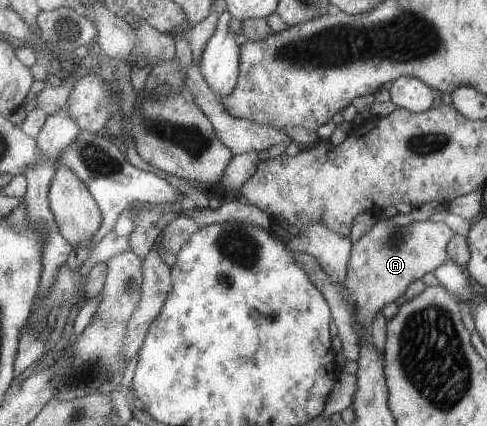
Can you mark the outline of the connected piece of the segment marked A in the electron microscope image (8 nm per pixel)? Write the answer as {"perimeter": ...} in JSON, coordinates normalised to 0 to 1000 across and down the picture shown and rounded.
{"perimeter":[[[789,507],[776,509],[774,521],[764,535],[719,577],[719,606],[713,620],[710,653],[704,664],[686,664],[678,646],[655,624],[649,606],[637,596],[606,589],[606,615],[630,634],[628,643],[639,643],[639,662],[647,662],[653,681],[663,681],[663,700],[680,709],[680,737],[686,744],[686,758],[694,789],[700,800],[708,850],[721,850],[735,838],[735,812],[739,810],[739,786],[731,782],[731,770],[756,770],[770,735],[776,735],[795,709],[819,709],[832,685],[832,676],[854,655],[862,655],[873,638],[889,638],[901,622],[908,622],[920,603],[916,599],[916,575],[932,547],[910,523],[910,519],[846,519],[834,531],[813,528],[803,512]]]}

